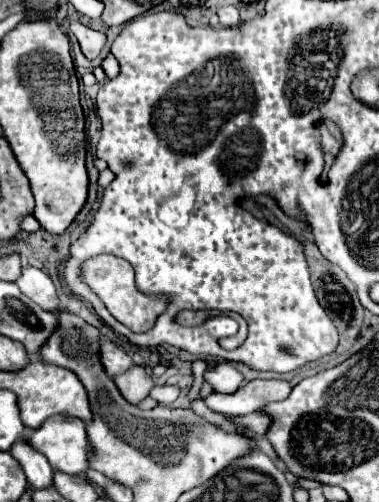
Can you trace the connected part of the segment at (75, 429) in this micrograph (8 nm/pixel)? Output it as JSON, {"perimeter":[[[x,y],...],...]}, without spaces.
{"perimeter":[[[54,415],[46,419],[40,429],[30,431],[28,441],[36,451],[48,457],[52,469],[80,475],[90,467],[88,453],[92,451],[92,445],[80,419]]]}

